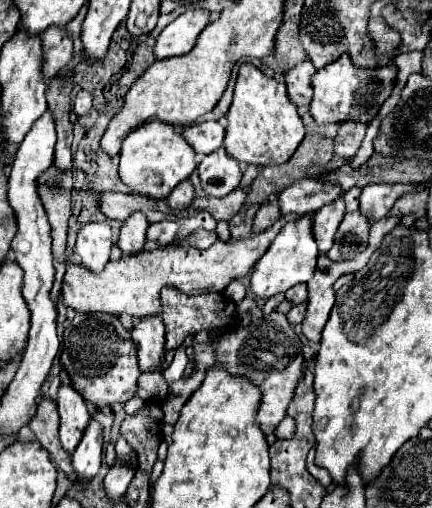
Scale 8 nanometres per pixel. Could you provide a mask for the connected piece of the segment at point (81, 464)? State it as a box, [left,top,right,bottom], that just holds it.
[73,418,103,482]

